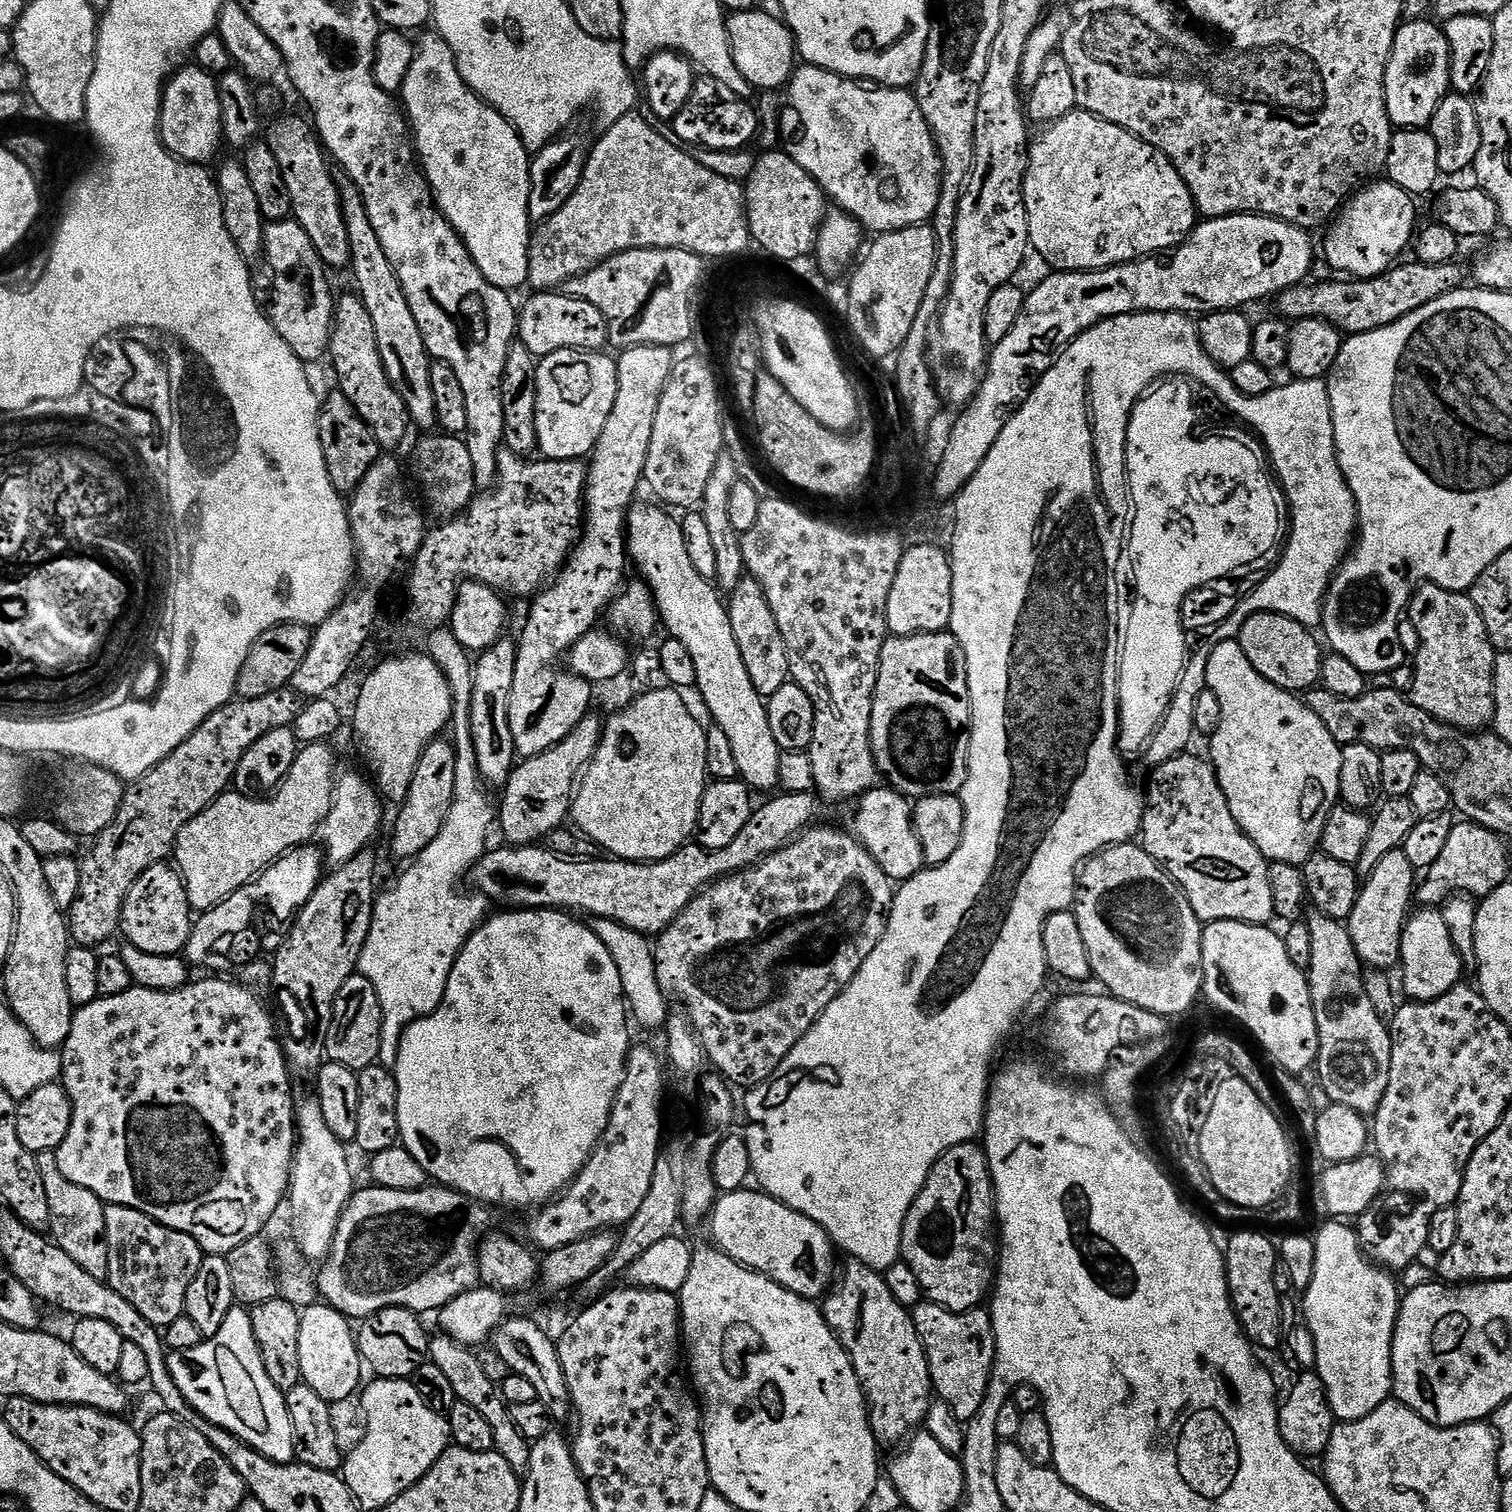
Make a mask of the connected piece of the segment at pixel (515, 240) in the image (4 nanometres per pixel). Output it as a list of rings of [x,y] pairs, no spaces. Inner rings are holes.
[[[439,34],[431,35],[422,37],[420,44],[418,40],[415,45],[410,74],[406,74],[406,82],[398,93],[408,117],[416,158],[436,199],[436,207],[462,238],[470,258],[474,258],[474,266],[482,270],[482,278],[512,294],[515,288],[528,284],[528,248],[534,231],[528,218],[530,153],[514,126],[470,91],[446,41]]]

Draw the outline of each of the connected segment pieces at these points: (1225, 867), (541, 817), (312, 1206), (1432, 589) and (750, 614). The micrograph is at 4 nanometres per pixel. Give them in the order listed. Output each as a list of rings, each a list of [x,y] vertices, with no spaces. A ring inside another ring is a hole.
[[[1188,755],[1176,756],[1166,769],[1168,824],[1148,823],[1142,833],[1142,847],[1176,881],[1183,899],[1201,922],[1241,920],[1271,925],[1276,911],[1274,898],[1270,898],[1269,861],[1234,822],[1211,763]]]
[[[595,714],[586,715],[562,742],[542,754],[521,759],[513,767],[502,789],[504,797],[498,800],[498,828],[500,824],[500,832],[509,845],[532,846],[543,841],[556,828],[565,827],[572,811],[578,777],[594,758],[603,735],[602,720]]]
[[[319,1100],[295,1101],[296,1130],[298,1143],[294,1153],[292,1179],[290,1181],[290,1204],[292,1200],[292,1236],[291,1239],[313,1262],[328,1259],[332,1243],[338,1230],[338,1222],[352,1197],[352,1164],[348,1161],[345,1141],[339,1140],[326,1126],[326,1118],[322,1118],[322,1106]]]
[[[1421,584],[1412,595],[1412,603],[1406,609],[1407,619],[1412,619],[1412,628],[1416,631],[1416,640],[1420,645],[1416,648],[1416,669],[1412,672],[1412,692],[1410,691],[1410,699],[1414,706],[1418,706],[1422,710],[1426,710],[1426,714],[1430,714],[1436,720],[1440,720],[1444,724],[1449,724],[1452,728],[1462,728],[1465,732],[1477,733],[1487,729],[1496,718],[1496,658],[1497,650],[1490,642],[1490,638],[1486,634],[1486,622],[1482,618],[1482,614],[1478,610],[1478,606],[1474,606],[1471,595],[1468,592],[1455,592],[1454,590],[1446,590],[1437,584]]]
[[[745,578],[738,582],[738,586],[727,597],[726,607],[728,609],[728,617],[730,618],[730,630],[734,630],[734,642],[738,642],[738,650],[742,650],[742,662],[746,662],[746,674],[750,674],[750,682],[754,682],[754,690],[758,690],[758,694],[762,697],[773,696],[778,694],[778,690],[782,690],[782,686],[789,683],[788,659],[786,658],[786,646],[782,642],[782,630],[778,630],[778,622],[774,622],[774,610],[770,610],[770,602],[766,602],[766,594],[762,590],[762,586],[757,580]]]

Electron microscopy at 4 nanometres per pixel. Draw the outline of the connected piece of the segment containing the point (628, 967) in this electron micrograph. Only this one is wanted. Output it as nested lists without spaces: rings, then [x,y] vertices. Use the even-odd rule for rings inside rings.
[[[597,919],[594,931],[596,937],[606,946],[606,950],[610,950],[610,954],[614,958],[614,966],[618,966],[618,974],[622,974],[624,998],[631,1019],[635,1023],[637,1020],[644,1028],[663,1029],[667,1025],[670,1015],[670,1007],[668,1008],[670,1000],[656,981],[656,957],[649,937],[621,924],[615,924],[612,920]]]

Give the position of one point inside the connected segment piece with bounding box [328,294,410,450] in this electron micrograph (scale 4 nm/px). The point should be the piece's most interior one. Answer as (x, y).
(353, 350)

